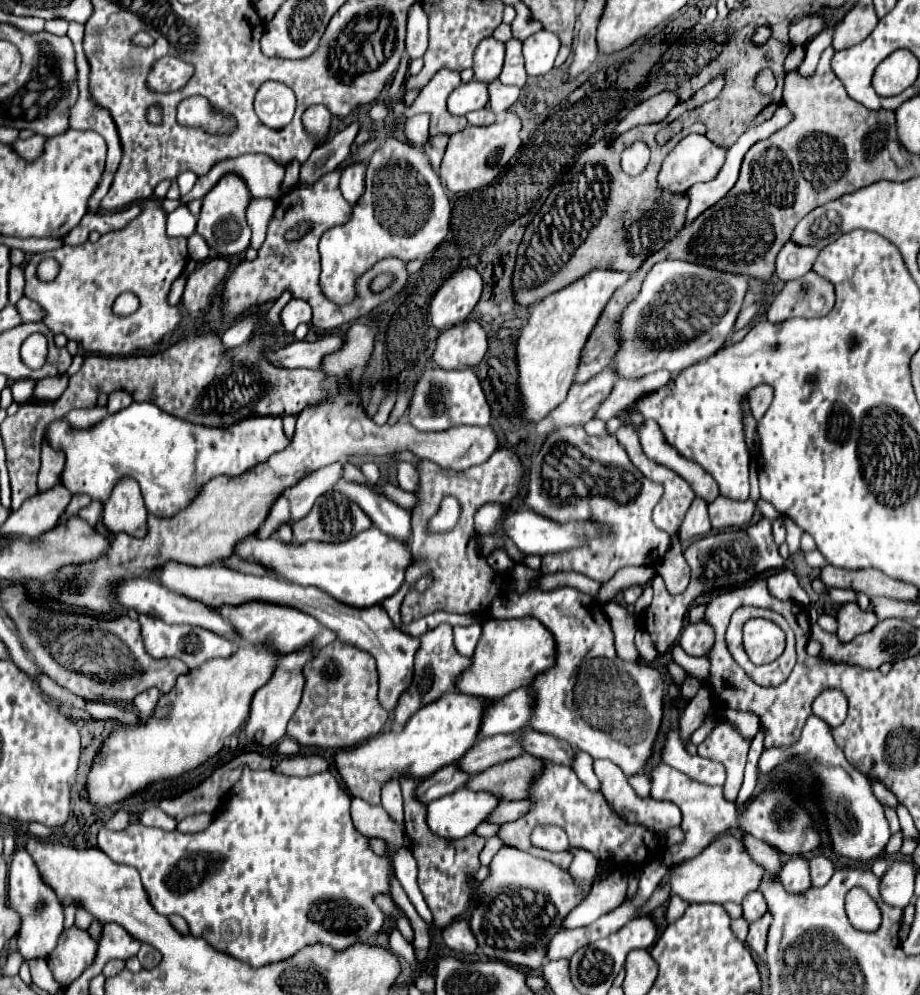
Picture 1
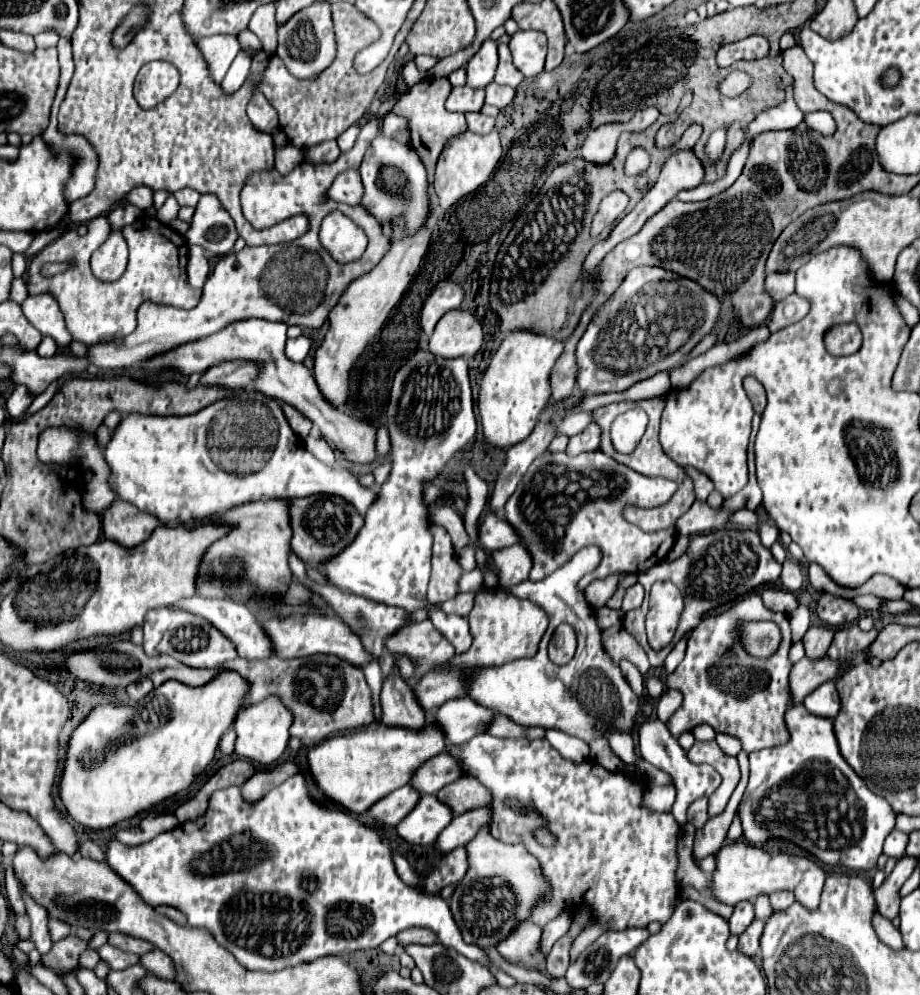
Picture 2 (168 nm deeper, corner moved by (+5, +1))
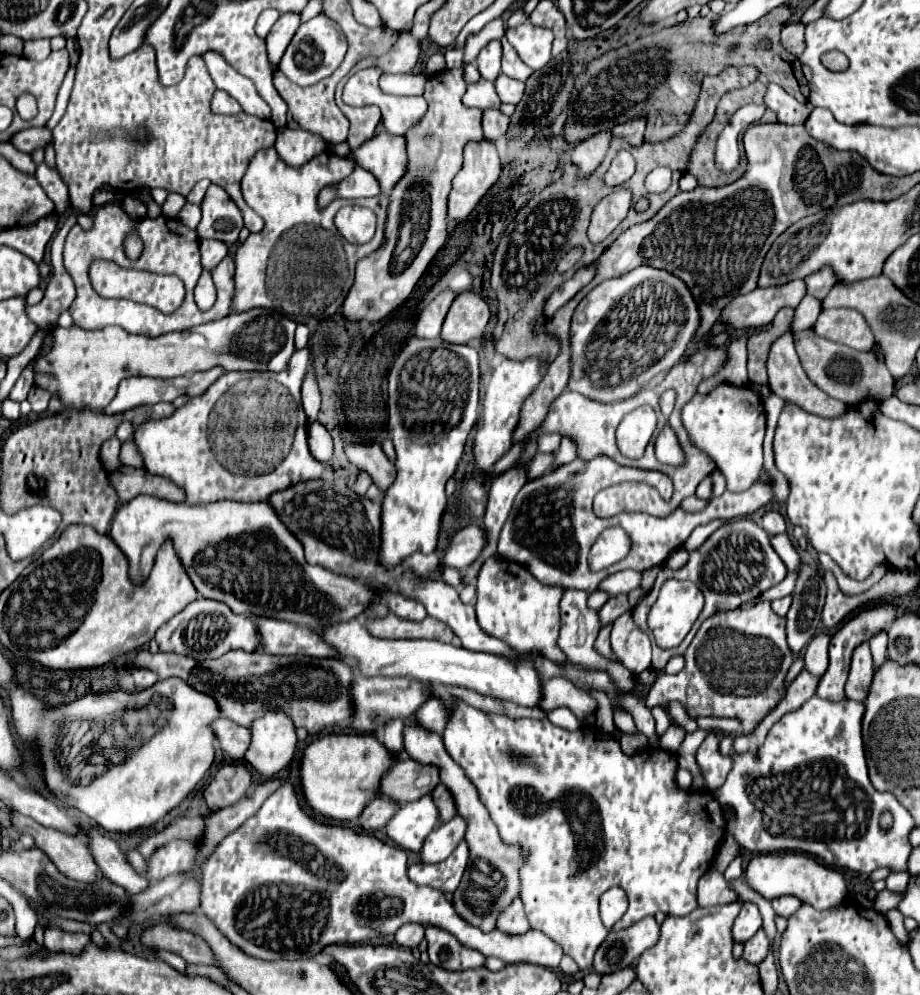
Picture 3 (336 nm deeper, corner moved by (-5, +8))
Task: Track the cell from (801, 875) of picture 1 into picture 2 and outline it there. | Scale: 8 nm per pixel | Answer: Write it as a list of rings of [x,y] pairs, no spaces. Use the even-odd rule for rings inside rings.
[[[772,893],[770,895],[770,907],[774,911],[784,911],[794,903],[794,895],[792,893]]]

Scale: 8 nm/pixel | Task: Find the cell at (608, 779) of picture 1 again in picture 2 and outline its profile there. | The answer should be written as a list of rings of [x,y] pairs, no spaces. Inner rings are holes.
[[[664,785],[664,787],[650,787],[644,793],[644,805],[654,809],[654,811],[670,811],[676,799],[676,789],[674,785]]]

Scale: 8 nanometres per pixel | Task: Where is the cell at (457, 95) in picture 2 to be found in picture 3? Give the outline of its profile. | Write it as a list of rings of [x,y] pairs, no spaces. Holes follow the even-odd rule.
[[[480,80],[476,84],[468,84],[462,102],[466,106],[474,106],[474,108],[480,108],[480,110],[498,108],[500,106],[500,98],[498,98],[498,94],[494,90],[494,84],[488,82],[488,80]]]

